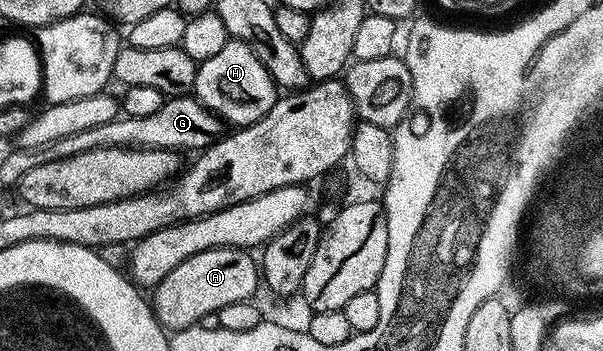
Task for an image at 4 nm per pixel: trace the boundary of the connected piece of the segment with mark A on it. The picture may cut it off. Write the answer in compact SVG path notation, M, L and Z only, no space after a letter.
M213 248L192 254L172 274L168 274L153 289L152 307L158 323L167 330L192 328L205 313L219 312L232 302L251 299L260 288L260 264L244 248Z

